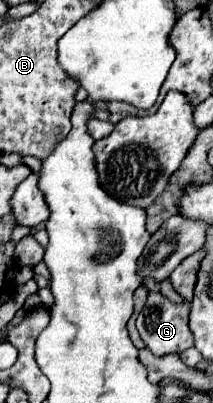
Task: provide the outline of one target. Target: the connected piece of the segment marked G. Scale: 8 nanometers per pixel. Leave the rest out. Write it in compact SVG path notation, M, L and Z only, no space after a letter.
M150 293L144 309L140 311L140 315L136 319L136 329L142 337L142 341L146 343L146 347L156 357L164 357L170 353L182 353L182 351L194 347L192 331L188 327L188 313L190 313L190 301L184 301L178 305L178 303L168 301L162 293Z

